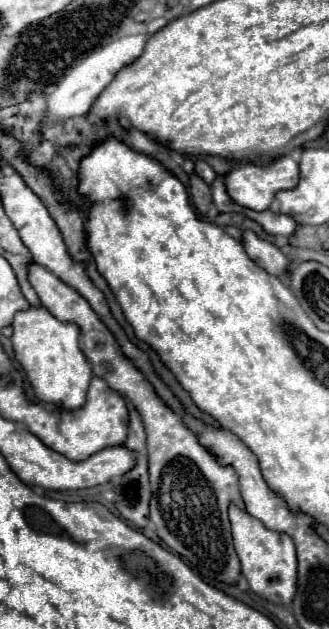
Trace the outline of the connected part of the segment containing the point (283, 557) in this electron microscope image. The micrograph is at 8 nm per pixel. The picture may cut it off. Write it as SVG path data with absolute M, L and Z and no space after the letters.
M230 504L228 516L232 524L232 542L250 588L270 602L288 606L296 592L296 550L292 538L282 532L266 530L260 520L252 518L236 504Z

